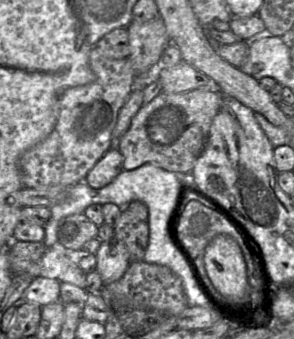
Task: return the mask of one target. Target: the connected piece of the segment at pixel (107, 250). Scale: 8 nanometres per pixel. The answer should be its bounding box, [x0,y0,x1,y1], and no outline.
[96,238,131,285]

